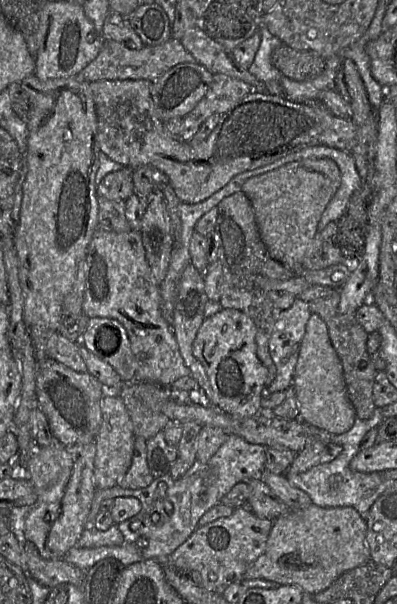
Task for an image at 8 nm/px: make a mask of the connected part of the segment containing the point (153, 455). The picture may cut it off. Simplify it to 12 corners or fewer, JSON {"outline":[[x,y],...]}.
{"outline":[[164,431],[146,441],[154,478],[169,474],[178,458]]}

